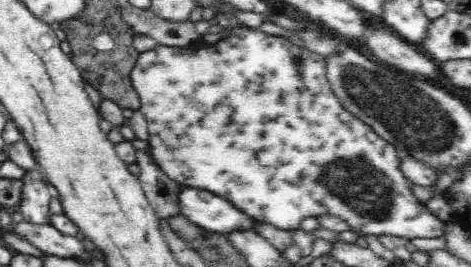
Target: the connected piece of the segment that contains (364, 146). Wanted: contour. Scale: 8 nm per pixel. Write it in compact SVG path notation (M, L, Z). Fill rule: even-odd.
M243 26L232 29L232 33L226 39L222 39L210 47L195 49L190 45L180 47L158 44L139 54L130 73L130 79L138 92L141 101L139 110L145 115L152 154L154 154L160 169L186 188L212 191L212 193L231 201L234 206L244 212L263 220L264 223L270 224L276 229L284 229L284 231L297 228L305 217L330 213L330 215L342 217L348 223L350 230L362 236L392 235L392 237L402 238L404 242L411 239L444 239L448 233L450 222L436 217L424 202L420 202L416 198L412 192L413 184L402 171L402 156L397 153L397 149L390 147L386 141L378 139L366 125L362 125L362 121L354 119L340 107L338 100L328 89L329 85L323 72L322 55L302 48L300 45L290 43L292 47L288 47L284 43L289 42L260 32L255 28ZM294 55L300 57L300 65L294 64Z

